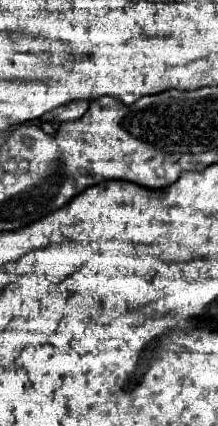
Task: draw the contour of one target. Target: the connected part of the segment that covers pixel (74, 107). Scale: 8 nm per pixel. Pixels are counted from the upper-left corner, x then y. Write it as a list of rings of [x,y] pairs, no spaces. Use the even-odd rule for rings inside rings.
[[[74,101],[74,103],[68,103],[68,105],[62,105],[62,107],[56,107],[54,111],[46,113],[42,119],[44,121],[50,121],[50,123],[64,123],[64,121],[76,121],[80,119],[86,111],[88,111],[88,101]]]

